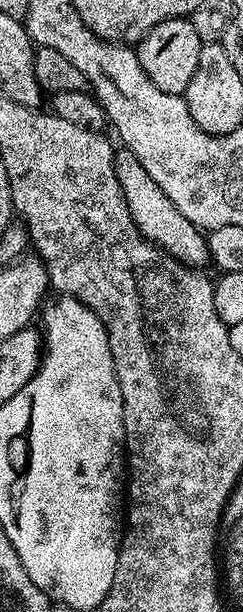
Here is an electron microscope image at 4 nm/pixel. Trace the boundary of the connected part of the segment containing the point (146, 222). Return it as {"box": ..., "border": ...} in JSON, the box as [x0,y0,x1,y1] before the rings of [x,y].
{"box":[113,148,210,268],"border":[[[124,148],[118,149],[113,163],[115,164],[115,176],[119,176],[119,184],[127,200],[127,208],[141,235],[185,265],[194,268],[204,267],[204,262],[210,261],[209,244],[198,226],[191,220],[187,220],[187,216],[183,216],[179,208],[175,208],[167,192],[163,192],[163,188],[159,188],[159,184],[155,184],[155,180],[147,176],[147,168],[139,164],[139,160],[131,151]]]}

